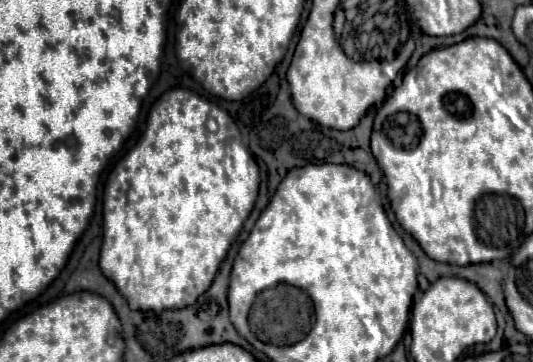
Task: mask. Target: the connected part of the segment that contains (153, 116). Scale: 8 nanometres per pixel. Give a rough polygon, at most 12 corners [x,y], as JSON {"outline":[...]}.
{"outline":[[164,92],[104,188],[130,308],[204,294],[256,198],[236,122]]}

